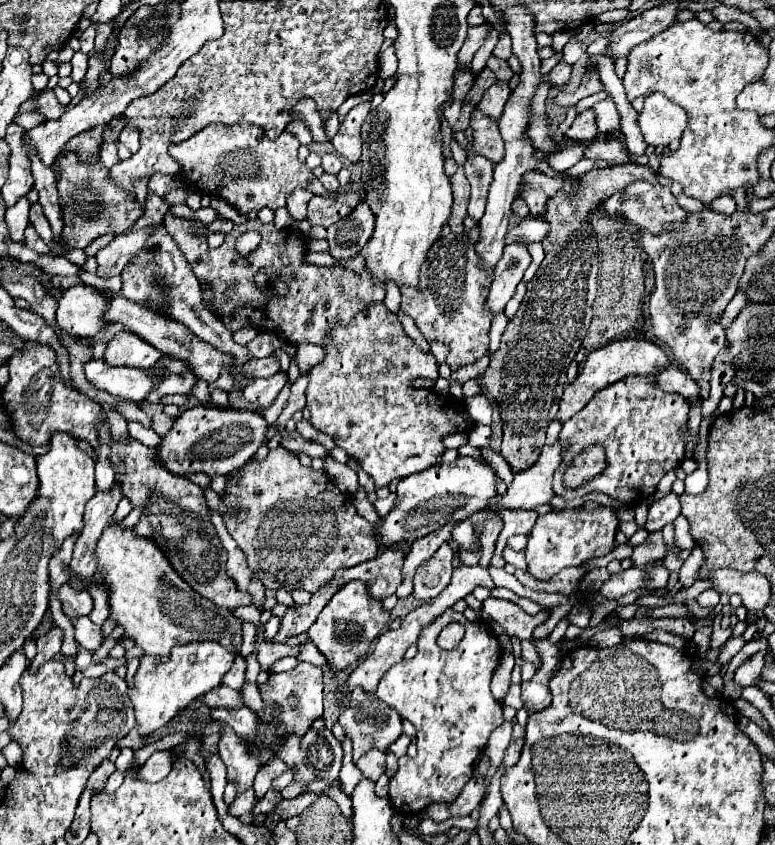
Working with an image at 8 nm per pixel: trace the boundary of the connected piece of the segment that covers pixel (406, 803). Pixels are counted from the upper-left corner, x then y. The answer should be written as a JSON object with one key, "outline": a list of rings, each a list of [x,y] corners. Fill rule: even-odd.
{"outline":[[[444,612],[432,626],[424,628],[418,640],[418,654],[412,660],[402,660],[400,664],[392,666],[388,674],[380,680],[378,686],[378,698],[386,702],[388,706],[396,708],[402,718],[410,720],[416,728],[416,744],[418,754],[414,758],[402,756],[398,760],[400,768],[390,778],[390,800],[398,814],[406,812],[418,812],[434,802],[454,802],[462,790],[462,786],[472,778],[474,762],[482,754],[486,740],[494,728],[498,728],[502,720],[502,704],[494,700],[494,696],[488,692],[488,670],[495,670],[501,658],[502,651],[494,634],[490,634],[490,628],[484,622],[468,622],[460,612]],[[448,620],[456,620],[464,624],[464,638],[454,650],[442,650],[438,648],[434,640],[434,632],[440,632],[448,624]]]}

